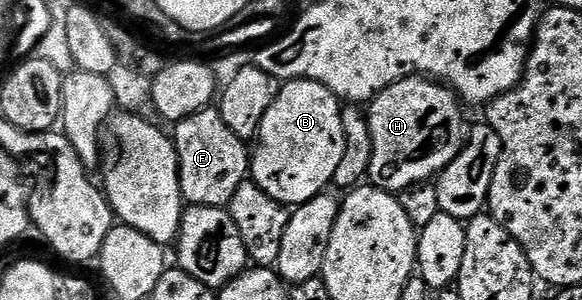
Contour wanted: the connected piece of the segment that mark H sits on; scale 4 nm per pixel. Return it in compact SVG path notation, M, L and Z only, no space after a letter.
M410 77L400 79L395 85L383 89L368 104L367 118L371 129L371 165L368 182L384 191L400 193L416 183L432 180L440 175L441 170L465 147L467 138L467 122L463 112L463 104L454 91L440 82L428 77Z

